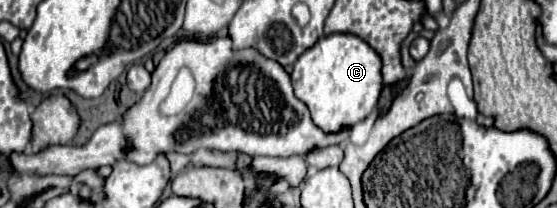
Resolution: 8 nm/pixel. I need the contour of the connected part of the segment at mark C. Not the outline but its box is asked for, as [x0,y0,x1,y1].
[291,34,383,132]

